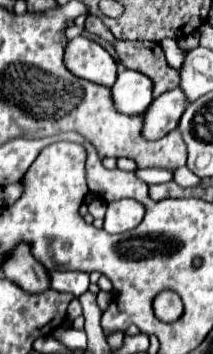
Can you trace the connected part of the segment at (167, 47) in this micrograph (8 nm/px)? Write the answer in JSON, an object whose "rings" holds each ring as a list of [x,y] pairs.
{"rings":[[[164,40],[164,42],[160,42],[160,44],[162,44],[164,52],[166,52],[166,60],[168,60],[168,64],[170,64],[174,70],[180,70],[180,66],[182,66],[186,54],[178,48],[176,40]]]}

